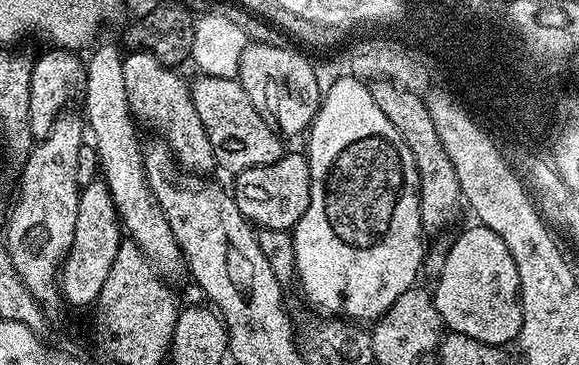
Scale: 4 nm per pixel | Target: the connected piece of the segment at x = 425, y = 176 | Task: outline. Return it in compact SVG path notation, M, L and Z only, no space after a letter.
M380 79L374 80L368 86L368 91L375 99L375 103L379 103L379 111L383 111L383 115L387 115L387 119L391 119L391 123L395 123L395 127L399 127L399 135L403 135L403 139L411 147L411 153L415 155L415 167L419 171L419 203L421 204L422 230L426 234L444 234L446 232L445 228L460 215L461 209L463 213L463 198L459 187L459 178L455 175L455 167L451 165L451 159L447 155L447 151L443 149L443 143L439 141L439 134L435 131L435 123L431 123L431 115L425 106L424 96L399 87L390 81Z

